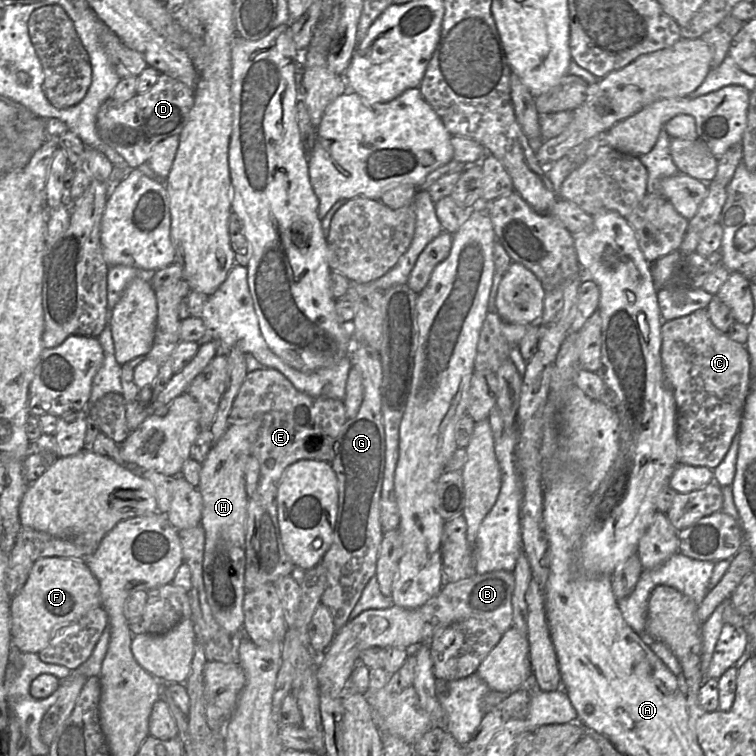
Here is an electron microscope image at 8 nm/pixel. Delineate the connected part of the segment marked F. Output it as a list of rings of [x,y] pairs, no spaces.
[[[67,557],[38,558],[33,563],[25,585],[11,599],[12,644],[22,652],[38,654],[48,645],[55,628],[78,620],[98,606],[101,606],[100,585],[87,562]]]

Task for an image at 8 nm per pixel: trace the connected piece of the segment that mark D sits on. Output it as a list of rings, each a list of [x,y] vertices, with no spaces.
[[[160,73],[156,84],[148,92],[137,93],[123,103],[113,98],[105,101],[97,113],[97,131],[100,138],[120,154],[130,168],[137,168],[148,161],[154,147],[160,141],[181,133],[193,104],[193,88],[165,73]]]

